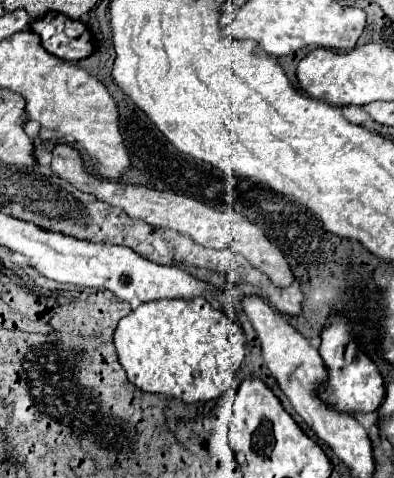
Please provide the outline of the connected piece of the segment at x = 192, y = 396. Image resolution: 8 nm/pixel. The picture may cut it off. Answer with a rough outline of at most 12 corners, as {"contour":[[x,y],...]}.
{"contour":[[206,298],[152,300],[114,334],[144,392],[208,402],[246,356]]}

